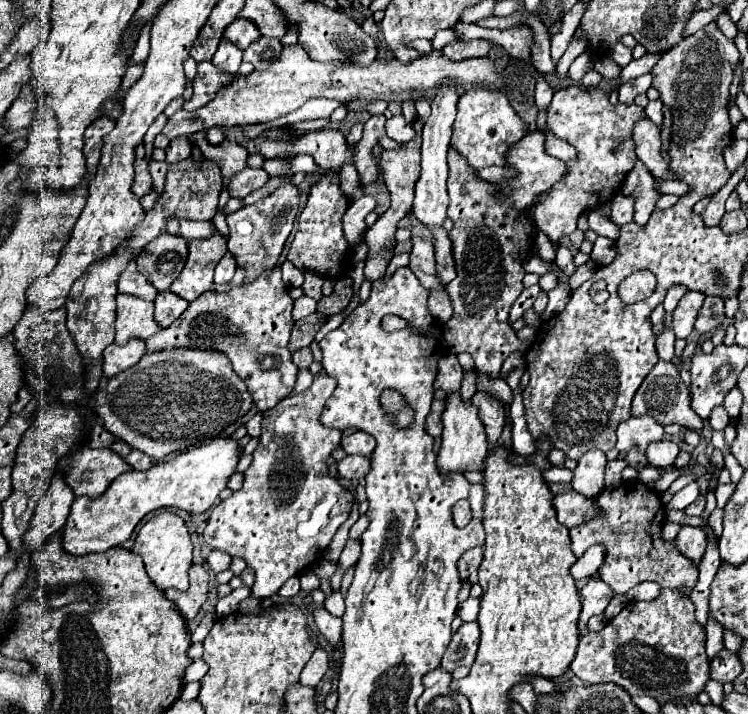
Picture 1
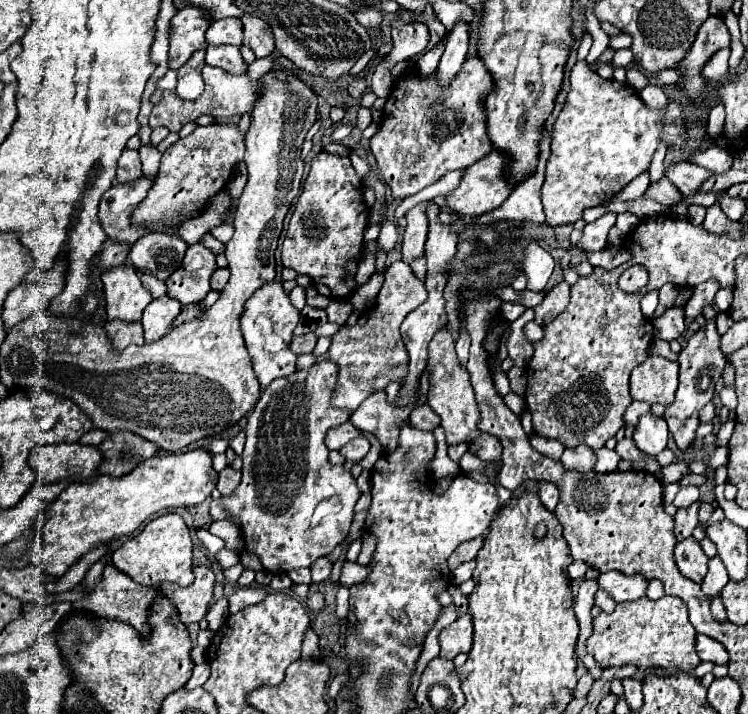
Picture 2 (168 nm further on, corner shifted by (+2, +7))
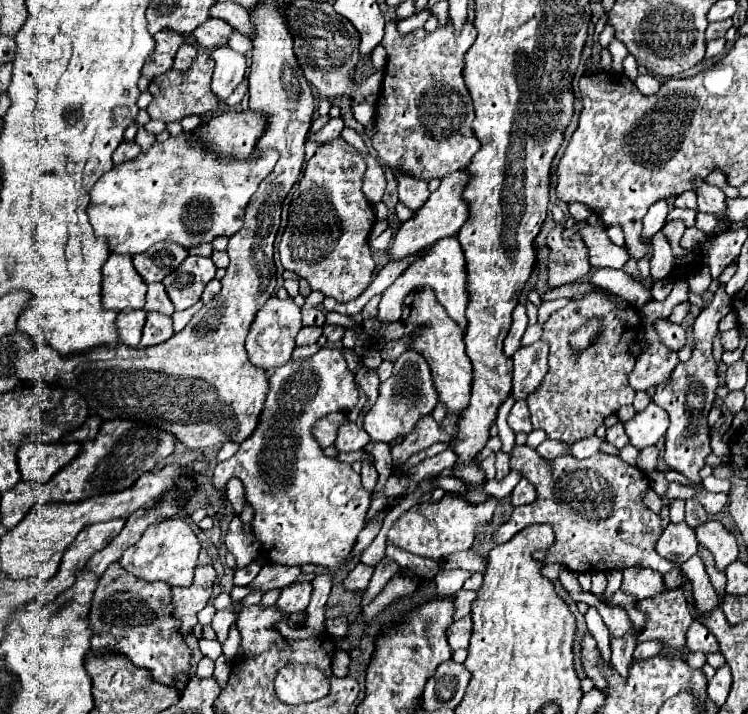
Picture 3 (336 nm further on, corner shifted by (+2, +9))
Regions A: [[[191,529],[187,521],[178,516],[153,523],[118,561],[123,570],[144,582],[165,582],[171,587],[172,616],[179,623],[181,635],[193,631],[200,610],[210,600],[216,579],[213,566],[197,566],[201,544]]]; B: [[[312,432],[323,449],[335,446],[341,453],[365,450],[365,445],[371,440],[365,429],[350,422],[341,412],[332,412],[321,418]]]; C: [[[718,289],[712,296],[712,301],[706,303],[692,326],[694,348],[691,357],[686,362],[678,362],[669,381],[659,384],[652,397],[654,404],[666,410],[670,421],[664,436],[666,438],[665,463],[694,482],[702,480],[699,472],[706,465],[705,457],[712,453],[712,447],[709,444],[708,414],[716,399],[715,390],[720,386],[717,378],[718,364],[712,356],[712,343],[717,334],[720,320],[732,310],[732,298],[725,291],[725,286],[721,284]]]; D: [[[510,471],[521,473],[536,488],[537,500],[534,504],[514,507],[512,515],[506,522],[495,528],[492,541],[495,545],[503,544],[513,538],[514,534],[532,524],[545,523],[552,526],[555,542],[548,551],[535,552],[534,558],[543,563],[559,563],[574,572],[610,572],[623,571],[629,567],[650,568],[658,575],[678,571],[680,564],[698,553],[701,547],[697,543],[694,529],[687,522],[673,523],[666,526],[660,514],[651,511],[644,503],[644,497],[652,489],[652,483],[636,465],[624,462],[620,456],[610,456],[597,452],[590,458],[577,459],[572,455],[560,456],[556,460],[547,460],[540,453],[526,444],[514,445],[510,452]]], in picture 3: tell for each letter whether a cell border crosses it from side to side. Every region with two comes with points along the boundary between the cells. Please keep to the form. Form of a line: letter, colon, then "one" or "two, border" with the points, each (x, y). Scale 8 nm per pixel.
A: two, border (197, 566), (193, 572), (190, 584), (187, 586), (171, 587)
B: two, border (346, 418), (338, 427), (337, 435), (333, 442), (334, 445)
C: one
D: two, border (665, 526), (656, 541), (656, 551), (667, 559), (671, 559), (679, 564)

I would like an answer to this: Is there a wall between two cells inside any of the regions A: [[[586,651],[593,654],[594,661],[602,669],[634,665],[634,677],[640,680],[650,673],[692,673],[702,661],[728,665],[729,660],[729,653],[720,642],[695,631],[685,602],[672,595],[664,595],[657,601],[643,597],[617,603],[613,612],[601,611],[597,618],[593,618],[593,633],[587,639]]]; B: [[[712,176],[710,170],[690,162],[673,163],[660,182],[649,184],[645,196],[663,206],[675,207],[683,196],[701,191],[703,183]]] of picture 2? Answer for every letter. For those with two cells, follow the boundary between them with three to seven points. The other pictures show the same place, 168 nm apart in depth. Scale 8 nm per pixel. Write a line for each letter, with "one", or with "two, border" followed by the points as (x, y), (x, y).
A: two, border (697, 633), (695, 637), (695, 650), (701, 661)
B: two, border (664, 176), (678, 189), (681, 195)

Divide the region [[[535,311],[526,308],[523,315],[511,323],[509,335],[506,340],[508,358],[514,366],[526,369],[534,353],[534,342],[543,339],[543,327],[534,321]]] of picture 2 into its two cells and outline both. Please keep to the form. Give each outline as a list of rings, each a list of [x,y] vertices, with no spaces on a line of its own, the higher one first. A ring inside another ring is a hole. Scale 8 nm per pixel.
[[[526,308],[524,314],[511,323],[510,326],[509,335],[506,340],[506,351],[508,358],[518,368],[526,369],[526,365],[534,353],[533,343],[524,334],[525,325],[534,321],[534,316],[534,309]]]
[[[531,321],[525,325],[524,334],[531,343],[538,342],[539,340],[543,339],[543,327],[539,326],[537,322]]]

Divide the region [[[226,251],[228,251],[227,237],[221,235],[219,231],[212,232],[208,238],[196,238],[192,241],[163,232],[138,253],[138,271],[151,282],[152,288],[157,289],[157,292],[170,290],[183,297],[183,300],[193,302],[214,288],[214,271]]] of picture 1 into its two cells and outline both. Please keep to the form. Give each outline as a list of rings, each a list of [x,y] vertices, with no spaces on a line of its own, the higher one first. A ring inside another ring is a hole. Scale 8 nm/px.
[[[219,231],[212,232],[208,238],[188,241],[188,257],[179,277],[173,281],[169,290],[193,302],[208,290],[214,288],[214,271],[218,261],[228,251],[228,240]]]
[[[160,233],[138,253],[138,271],[157,292],[169,290],[179,277],[188,257],[188,240],[171,233]]]

